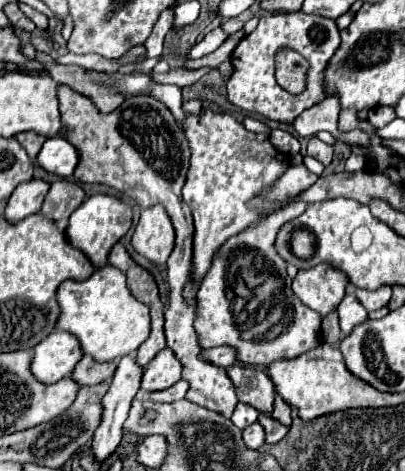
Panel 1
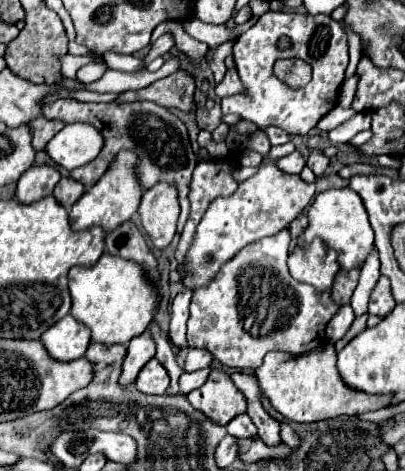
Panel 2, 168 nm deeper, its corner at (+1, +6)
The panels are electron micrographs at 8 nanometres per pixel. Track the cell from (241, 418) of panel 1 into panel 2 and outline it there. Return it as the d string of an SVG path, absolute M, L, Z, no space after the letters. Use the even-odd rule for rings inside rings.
M244 413L244 415L238 415L234 417L228 425L226 425L226 431L236 437L236 439L248 439L248 437L256 437L256 429L254 429L254 423L252 419Z

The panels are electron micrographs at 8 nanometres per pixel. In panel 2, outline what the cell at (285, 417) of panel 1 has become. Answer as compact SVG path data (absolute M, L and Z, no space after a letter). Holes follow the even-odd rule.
M282 425L282 441L290 449L298 449L298 445L300 445L300 437L294 433L294 429L290 425Z

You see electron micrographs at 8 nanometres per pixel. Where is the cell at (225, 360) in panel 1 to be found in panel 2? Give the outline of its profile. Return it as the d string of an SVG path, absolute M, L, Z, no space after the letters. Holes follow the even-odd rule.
M188 349L186 357L184 357L184 371L192 373L198 371L202 367L208 367L212 361L212 355L206 353L204 349Z

